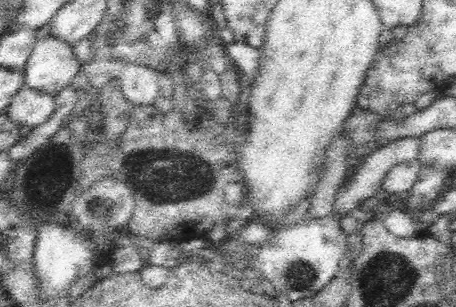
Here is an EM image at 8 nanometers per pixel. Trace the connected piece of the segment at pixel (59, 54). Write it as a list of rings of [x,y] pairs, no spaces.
[[[42,32],[25,64],[24,85],[40,93],[59,95],[71,86],[80,66],[73,46]]]

